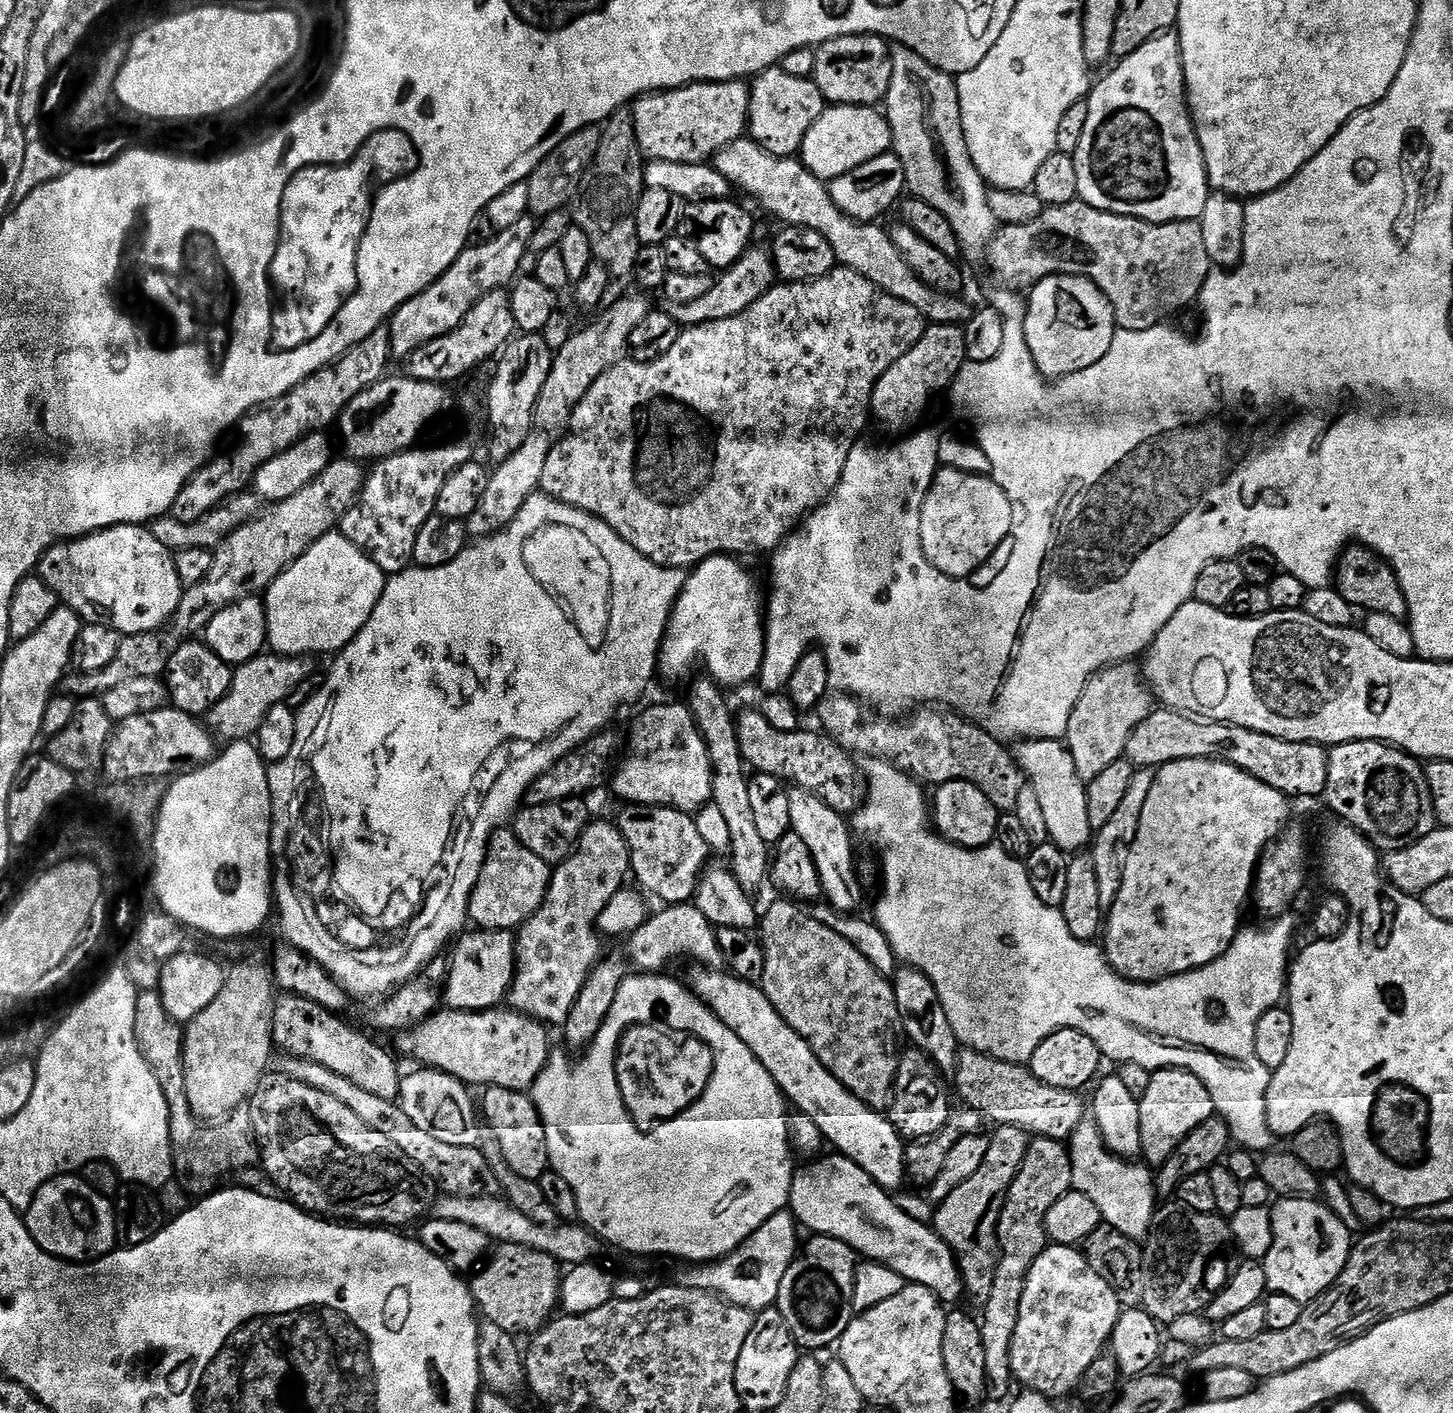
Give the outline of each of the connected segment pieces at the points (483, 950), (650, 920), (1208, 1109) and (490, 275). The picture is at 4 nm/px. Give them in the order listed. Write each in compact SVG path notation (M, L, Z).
M472 930L469 936L466 935L461 935L451 945L447 979L442 984L442 1000L449 1009L457 1012L483 1012L497 1007L512 984L516 959L514 936L508 930Z
M695 903L670 904L661 907L657 916L649 915L637 932L627 937L628 960L640 974L660 974L671 960L696 960L700 966L721 963L720 947L716 942L714 925L698 910Z
M1162 1068L1151 1073L1149 1086L1143 1097L1138 1100L1140 1106L1140 1151L1143 1159L1148 1159L1147 1163L1152 1166L1164 1164L1170 1154L1191 1132L1200 1124L1208 1124L1213 1119L1212 1099L1210 1098L1206 1086L1194 1074L1184 1071L1183 1068Z
M531 215L523 216L514 222L514 226L499 229L490 242L465 248L434 283L407 300L386 324L393 357L397 361L400 359L400 362L407 361L408 356L418 350L418 346L426 346L426 342L434 342L434 338L442 338L454 331L481 296L511 285L521 271L520 263L528 252L528 243L536 236L535 223L537 221Z

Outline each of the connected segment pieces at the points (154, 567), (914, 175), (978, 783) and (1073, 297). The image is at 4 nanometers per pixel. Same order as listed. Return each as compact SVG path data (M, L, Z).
M116 524L86 536L52 545L38 565L41 580L54 590L57 601L80 617L84 624L105 624L121 636L154 632L168 624L179 604L182 585L173 553L154 534L139 524Z
M896 46L892 53L892 77L886 97L886 112L891 117L892 143L895 155L904 163L904 179L913 197L925 200L930 206L942 210L954 226L954 234L960 243L963 259L976 264L988 255L988 247L998 231L996 216L988 201L989 185L970 158L970 150L966 146L966 138L962 130L960 103L956 81L949 73L935 68L926 58L919 56L913 48Z
M940 706L921 707L904 722L908 728L896 728L896 748L892 748L892 752L900 752L900 764L904 764L904 769L912 768L912 773L920 772L920 782L939 786L951 780L965 780L982 790L1001 813L1011 813L1015 809L1018 794L1025 788L1026 781L1013 753L1009 749L1007 752L1004 749L1007 747L1001 741L994 739L990 733L973 724L971 720L965 720L963 716Z
M1059 275L1042 278L1042 282L1038 282L1027 293L1026 303L1028 305L1026 327L1030 354L1040 373L1049 381L1055 382L1061 376L1069 376L1094 366L1094 362L1098 362L1106 354L1106 350L1110 350L1114 342L1114 334L1118 330L1116 315L1104 291L1088 276Z

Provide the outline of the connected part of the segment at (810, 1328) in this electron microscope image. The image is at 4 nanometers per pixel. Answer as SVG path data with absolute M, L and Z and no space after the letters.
M832 1236L811 1237L808 1245L797 1251L792 1265L782 1274L782 1286L774 1305L786 1318L792 1339L801 1349L828 1348L835 1345L854 1319L852 1286L858 1263L857 1253L848 1244Z

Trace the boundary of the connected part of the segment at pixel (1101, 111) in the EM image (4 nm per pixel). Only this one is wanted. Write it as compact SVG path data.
M1179 35L1155 36L1117 64L1120 65L1113 72L1093 83L1086 97L1090 111L1082 142L1074 157L1079 199L1104 212L1136 216L1155 224L1200 220L1210 199L1210 185L1202 146L1196 137L1196 125L1192 123L1188 106Z

